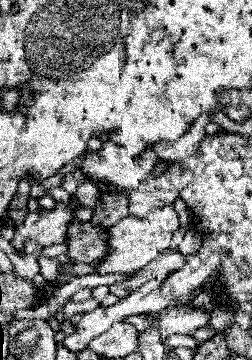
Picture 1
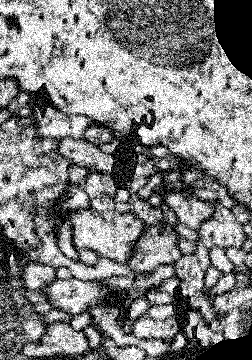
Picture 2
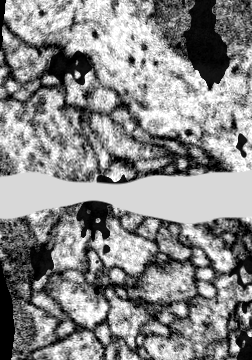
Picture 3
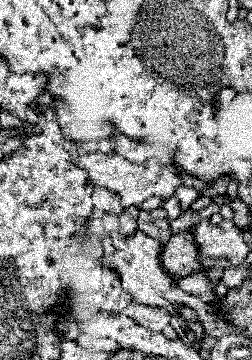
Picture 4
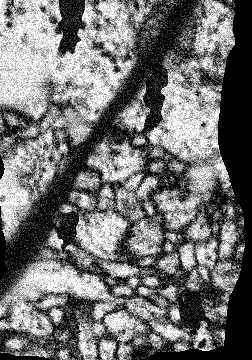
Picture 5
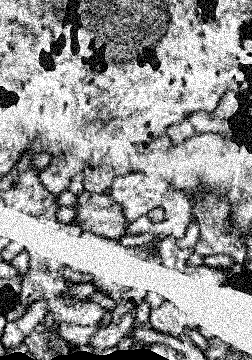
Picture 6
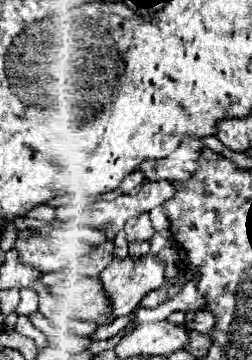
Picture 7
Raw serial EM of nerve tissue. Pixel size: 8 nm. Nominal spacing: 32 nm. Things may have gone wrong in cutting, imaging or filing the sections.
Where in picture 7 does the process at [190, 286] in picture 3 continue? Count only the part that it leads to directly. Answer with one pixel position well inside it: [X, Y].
[82, 299]

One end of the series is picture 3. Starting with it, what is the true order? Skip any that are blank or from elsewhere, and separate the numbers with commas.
3, 6, 2, 7, 5, 1, 4

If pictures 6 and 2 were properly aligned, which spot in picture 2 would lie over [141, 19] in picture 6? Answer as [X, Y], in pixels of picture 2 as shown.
[139, 21]

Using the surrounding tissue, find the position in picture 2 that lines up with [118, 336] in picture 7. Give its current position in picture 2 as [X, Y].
[131, 284]

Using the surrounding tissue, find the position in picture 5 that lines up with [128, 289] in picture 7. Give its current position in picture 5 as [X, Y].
[92, 235]

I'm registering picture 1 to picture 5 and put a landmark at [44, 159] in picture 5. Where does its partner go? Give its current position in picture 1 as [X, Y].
[236, 160]

